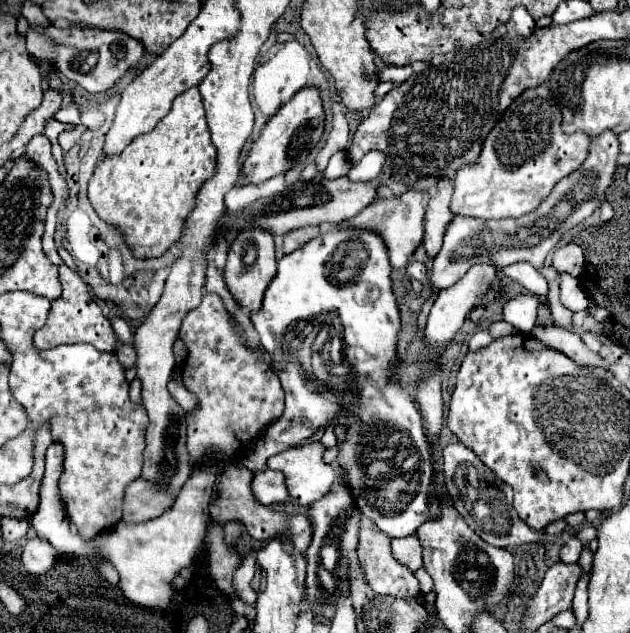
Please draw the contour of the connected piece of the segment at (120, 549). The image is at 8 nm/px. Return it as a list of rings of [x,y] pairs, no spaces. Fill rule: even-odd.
[[[59,443],[49,445],[45,463],[47,467],[45,467],[45,477],[41,485],[41,503],[31,517],[33,529],[35,529],[33,533],[47,539],[59,553],[69,553],[69,555],[87,557],[93,561],[111,563],[121,575],[121,589],[125,597],[129,597],[137,605],[153,607],[153,609],[169,609],[171,597],[173,597],[171,579],[179,575],[179,569],[193,565],[193,559],[197,557],[203,545],[207,523],[211,519],[209,509],[207,509],[209,499],[211,499],[211,487],[213,487],[211,459],[207,457],[205,461],[195,465],[191,477],[179,491],[177,501],[171,511],[139,525],[127,525],[125,521],[119,521],[117,525],[113,525],[109,531],[101,533],[95,539],[83,539],[69,531],[69,521],[67,521],[58,489],[58,481],[63,469],[63,449]]]

